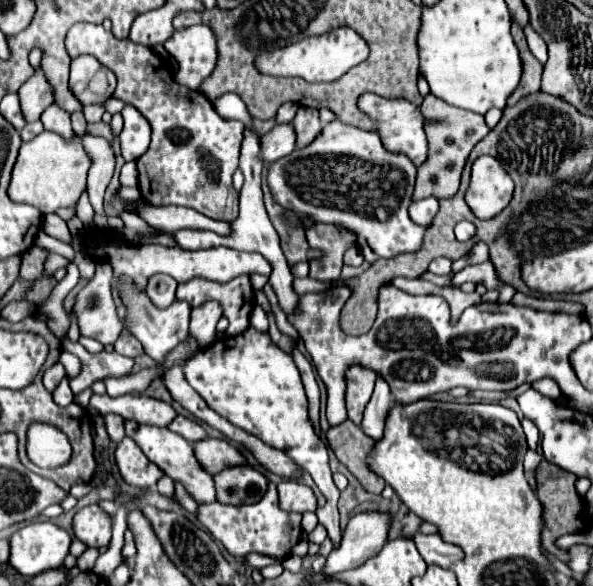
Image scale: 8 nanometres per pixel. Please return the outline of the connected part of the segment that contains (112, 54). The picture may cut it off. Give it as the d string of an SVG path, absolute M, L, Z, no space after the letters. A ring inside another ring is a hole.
M74 24L74 26L70 28L68 36L66 36L66 50L68 50L68 54L70 54L72 58L76 58L78 54L92 54L92 56L98 58L106 68L110 68L110 70L116 74L116 78L118 78L114 96L120 98L120 100L124 100L126 104L132 104L134 108L138 108L138 110L146 116L146 120L150 122L150 126L152 126L152 142L150 142L150 148L148 148L146 152L138 158L138 162L136 162L136 164L138 164L138 190L140 190L142 200L146 200L146 202L152 204L152 206L168 206L168 204L186 206L186 208L194 208L194 210L206 214L206 216L212 218L212 220L232 222L232 220L238 216L238 192L236 192L234 186L232 186L232 174L234 174L236 168L238 168L238 156L240 156L240 144L242 144L242 130L244 130L244 124L238 122L238 120L220 118L218 112L214 110L212 102L210 102L202 92L198 92L198 90L188 90L186 86L178 84L178 82L174 80L172 68L170 68L170 66L166 68L166 64L162 62L162 58L160 58L152 48L142 46L142 44L134 44L134 42L130 42L130 40L118 40L118 38L112 36L112 32L104 30L104 26L100 26L100 24Z

